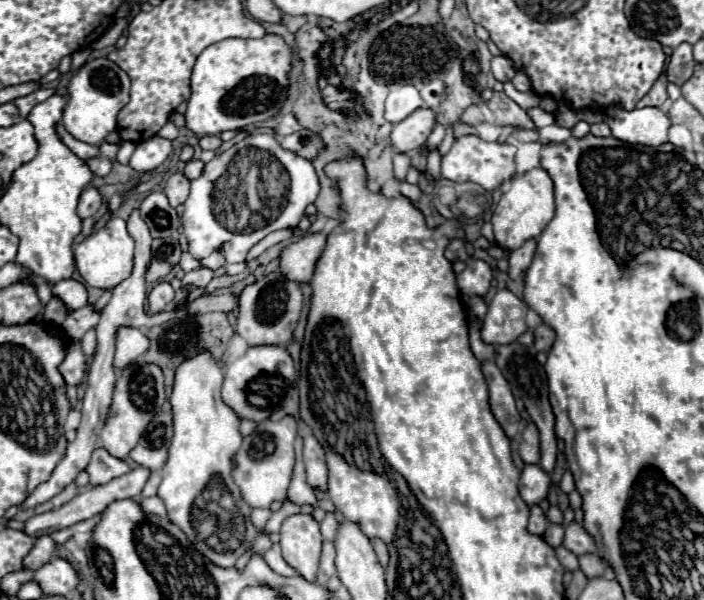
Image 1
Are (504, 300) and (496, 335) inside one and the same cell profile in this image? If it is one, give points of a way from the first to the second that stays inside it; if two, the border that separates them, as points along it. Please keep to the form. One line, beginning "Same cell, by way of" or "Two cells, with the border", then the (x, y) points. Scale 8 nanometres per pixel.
Same cell, by way of (489, 322)

